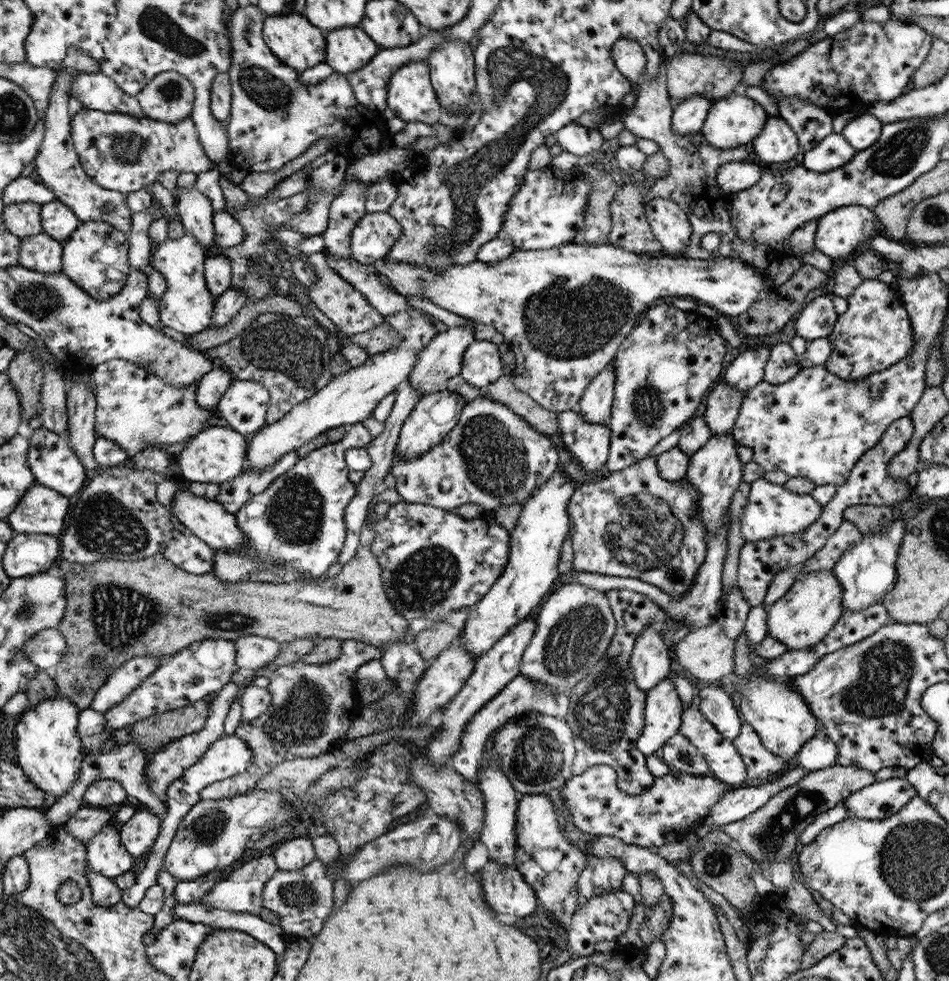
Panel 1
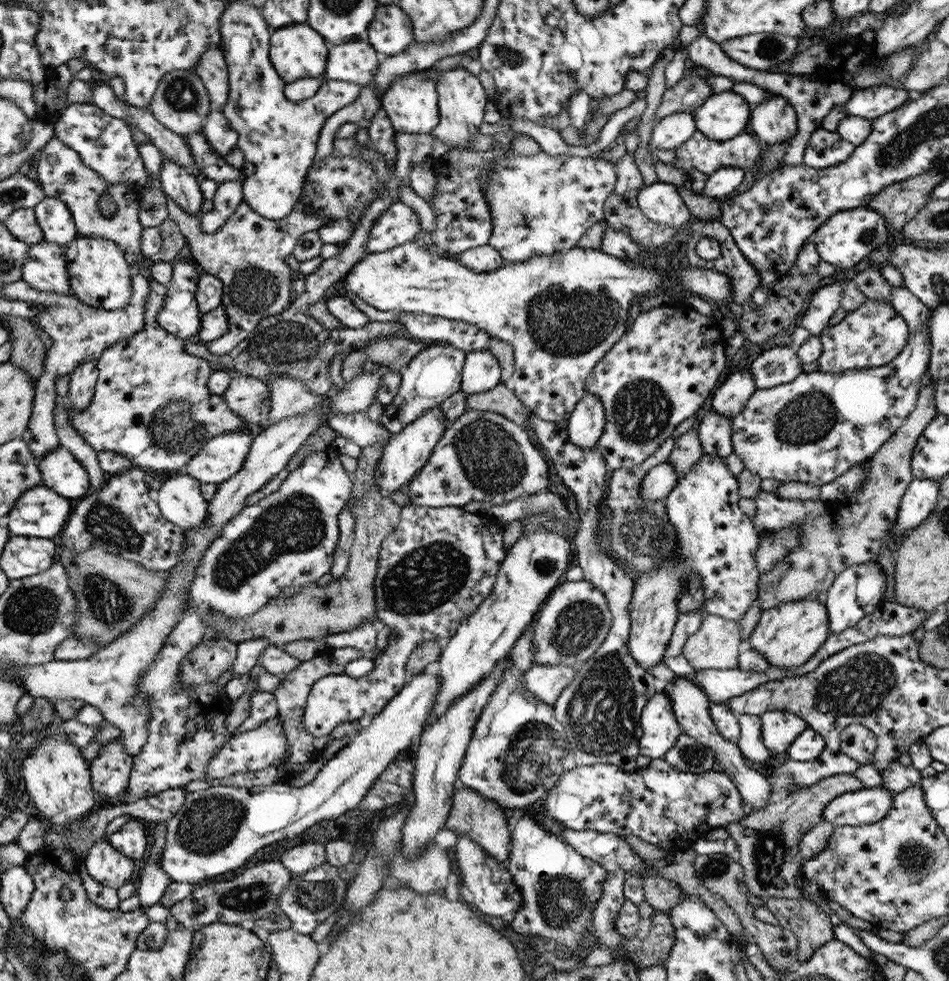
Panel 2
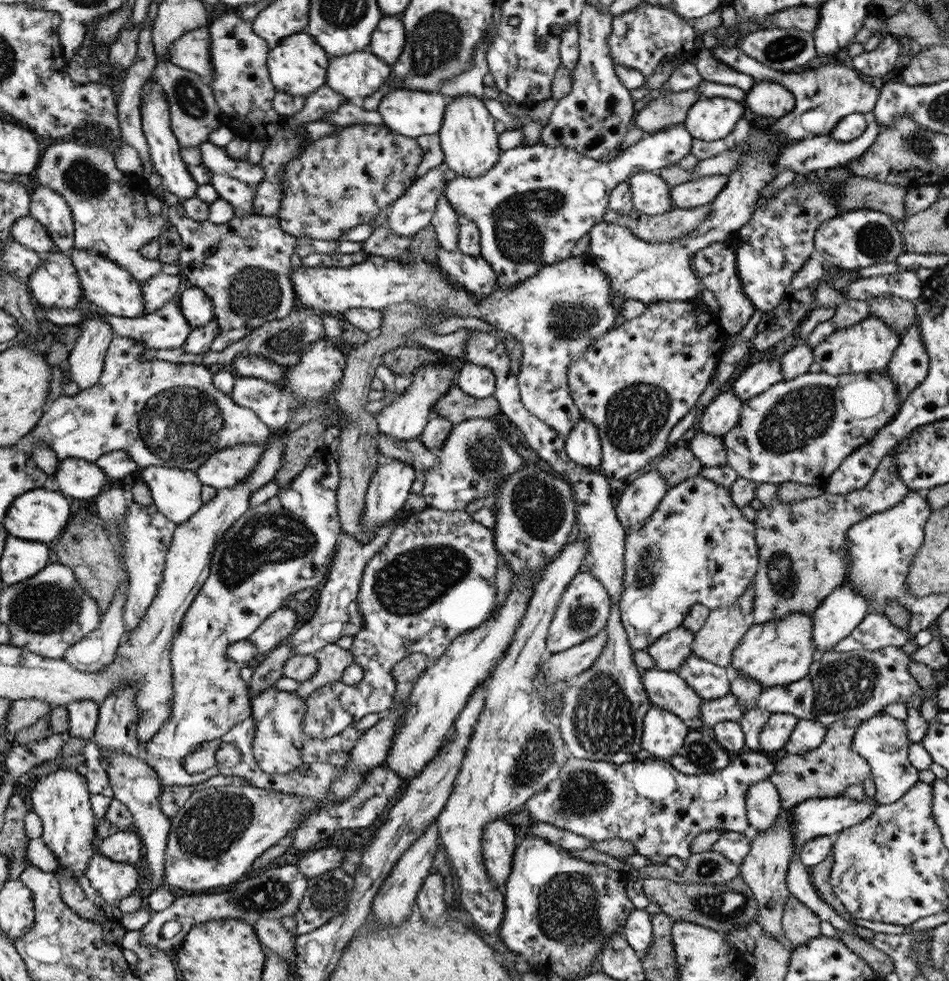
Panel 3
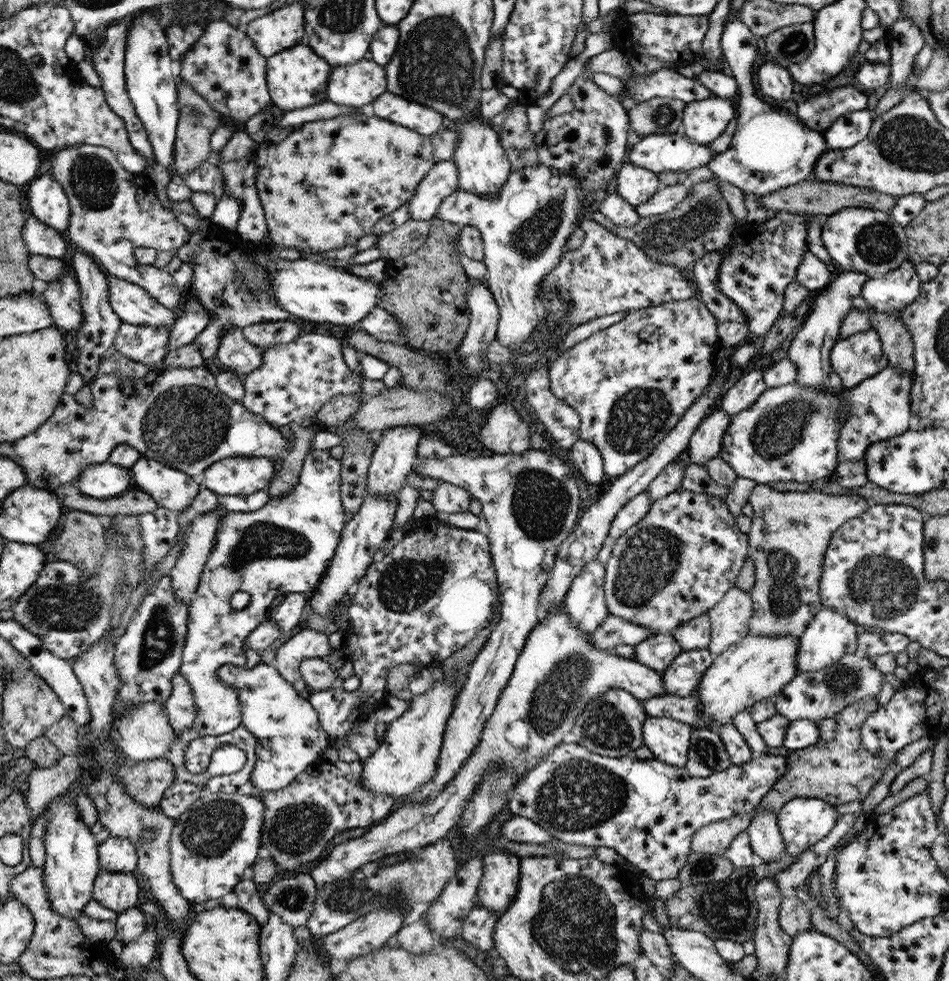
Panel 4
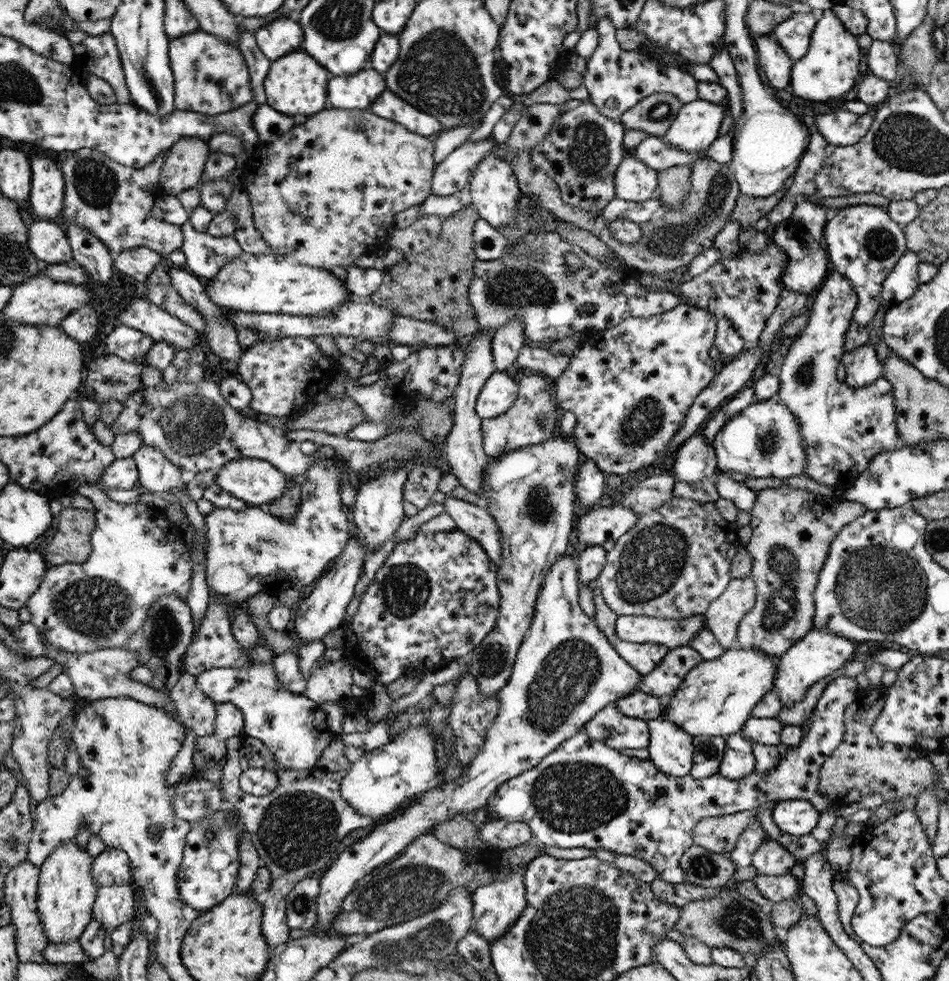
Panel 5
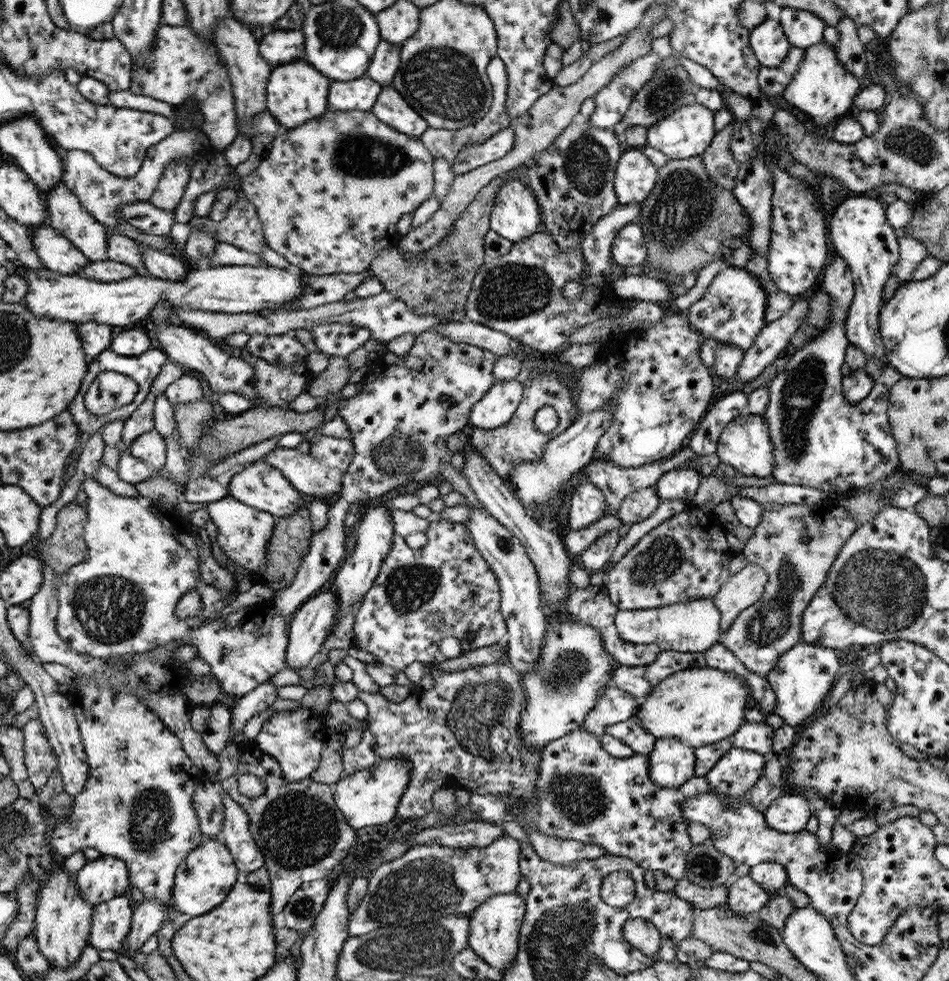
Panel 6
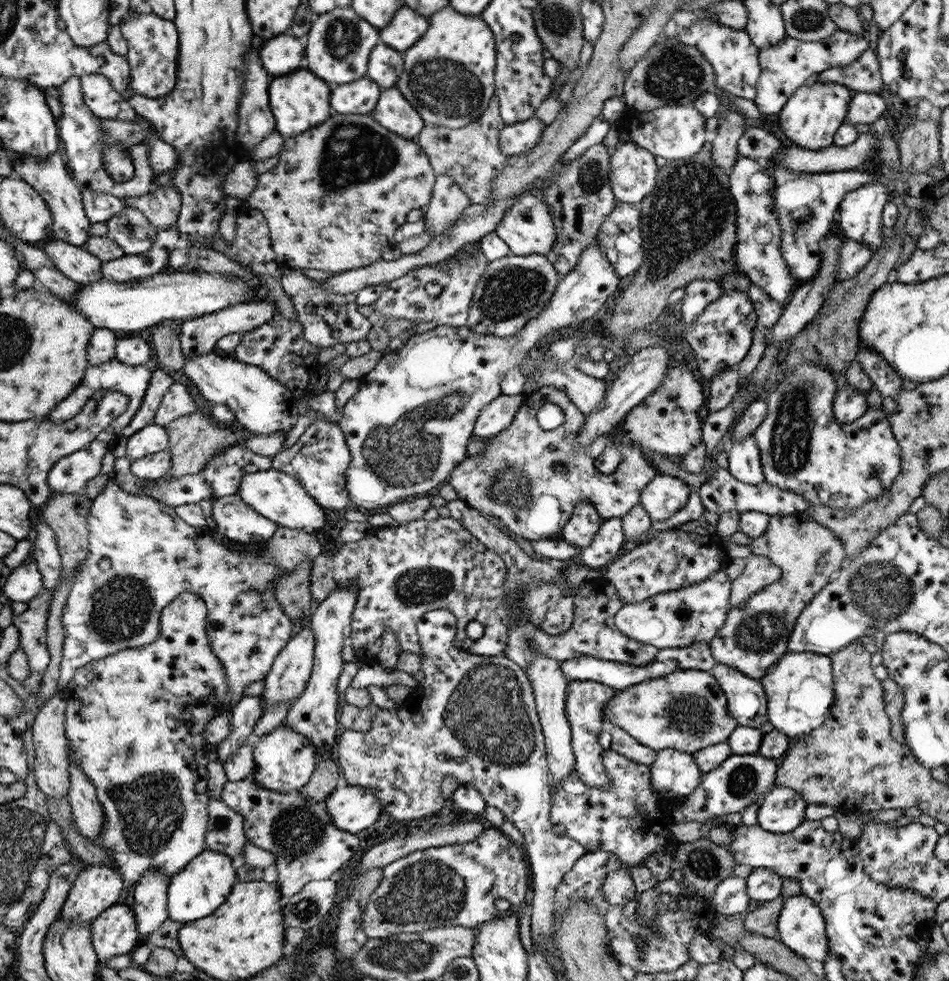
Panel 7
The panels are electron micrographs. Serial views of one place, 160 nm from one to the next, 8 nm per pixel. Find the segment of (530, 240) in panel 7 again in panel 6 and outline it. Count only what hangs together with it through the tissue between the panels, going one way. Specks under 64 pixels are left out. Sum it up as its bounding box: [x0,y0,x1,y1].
[490,179,543,243]

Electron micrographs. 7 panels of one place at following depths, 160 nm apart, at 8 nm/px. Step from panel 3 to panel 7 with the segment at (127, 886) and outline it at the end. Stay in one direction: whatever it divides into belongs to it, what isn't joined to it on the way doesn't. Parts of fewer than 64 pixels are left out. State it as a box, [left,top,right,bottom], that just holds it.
[89,903,138,964]

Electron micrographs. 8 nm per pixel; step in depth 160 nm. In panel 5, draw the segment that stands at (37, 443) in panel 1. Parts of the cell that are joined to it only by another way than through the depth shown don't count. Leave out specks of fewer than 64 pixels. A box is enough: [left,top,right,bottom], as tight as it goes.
[96,458,140,492]

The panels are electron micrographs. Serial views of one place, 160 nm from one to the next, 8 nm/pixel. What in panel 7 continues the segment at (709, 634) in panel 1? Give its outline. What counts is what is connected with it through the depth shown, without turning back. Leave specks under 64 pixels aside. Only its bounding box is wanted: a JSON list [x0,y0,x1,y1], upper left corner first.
[731,555,782,610]

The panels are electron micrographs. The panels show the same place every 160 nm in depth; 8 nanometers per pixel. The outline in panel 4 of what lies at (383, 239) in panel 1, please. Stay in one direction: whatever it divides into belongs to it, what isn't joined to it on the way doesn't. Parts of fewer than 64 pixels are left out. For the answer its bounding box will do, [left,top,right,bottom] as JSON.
[406,159,460,220]

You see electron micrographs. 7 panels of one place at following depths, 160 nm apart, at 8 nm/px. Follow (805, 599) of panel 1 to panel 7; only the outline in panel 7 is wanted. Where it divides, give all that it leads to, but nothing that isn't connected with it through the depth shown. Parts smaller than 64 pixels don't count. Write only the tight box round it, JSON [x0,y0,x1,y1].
[604,671,740,754]

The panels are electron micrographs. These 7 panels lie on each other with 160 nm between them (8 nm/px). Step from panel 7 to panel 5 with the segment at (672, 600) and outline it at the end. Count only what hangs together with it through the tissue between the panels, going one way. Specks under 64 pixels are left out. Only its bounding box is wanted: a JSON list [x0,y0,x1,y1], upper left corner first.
[616,615,706,649]

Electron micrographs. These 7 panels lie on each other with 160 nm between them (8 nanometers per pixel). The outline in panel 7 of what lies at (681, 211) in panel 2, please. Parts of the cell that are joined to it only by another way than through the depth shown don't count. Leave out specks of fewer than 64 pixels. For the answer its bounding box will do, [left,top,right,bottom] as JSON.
[612,142,657,206]

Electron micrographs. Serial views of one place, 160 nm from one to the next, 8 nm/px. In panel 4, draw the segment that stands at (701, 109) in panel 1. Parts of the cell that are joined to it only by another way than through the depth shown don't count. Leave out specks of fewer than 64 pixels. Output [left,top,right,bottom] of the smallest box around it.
[437,131,715,347]

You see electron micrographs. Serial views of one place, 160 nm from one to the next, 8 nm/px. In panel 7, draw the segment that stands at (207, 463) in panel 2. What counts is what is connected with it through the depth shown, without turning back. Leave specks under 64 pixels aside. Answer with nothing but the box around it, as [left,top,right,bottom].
[239,469,326,530]

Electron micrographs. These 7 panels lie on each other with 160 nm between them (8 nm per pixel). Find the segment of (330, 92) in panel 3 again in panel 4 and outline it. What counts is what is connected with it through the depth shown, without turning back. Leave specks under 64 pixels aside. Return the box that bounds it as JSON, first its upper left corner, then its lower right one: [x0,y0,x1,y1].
[180,20,272,124]

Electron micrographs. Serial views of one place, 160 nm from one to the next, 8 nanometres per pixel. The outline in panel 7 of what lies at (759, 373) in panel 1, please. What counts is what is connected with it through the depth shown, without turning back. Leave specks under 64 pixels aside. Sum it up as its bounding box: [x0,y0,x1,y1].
[641,474,690,522]

